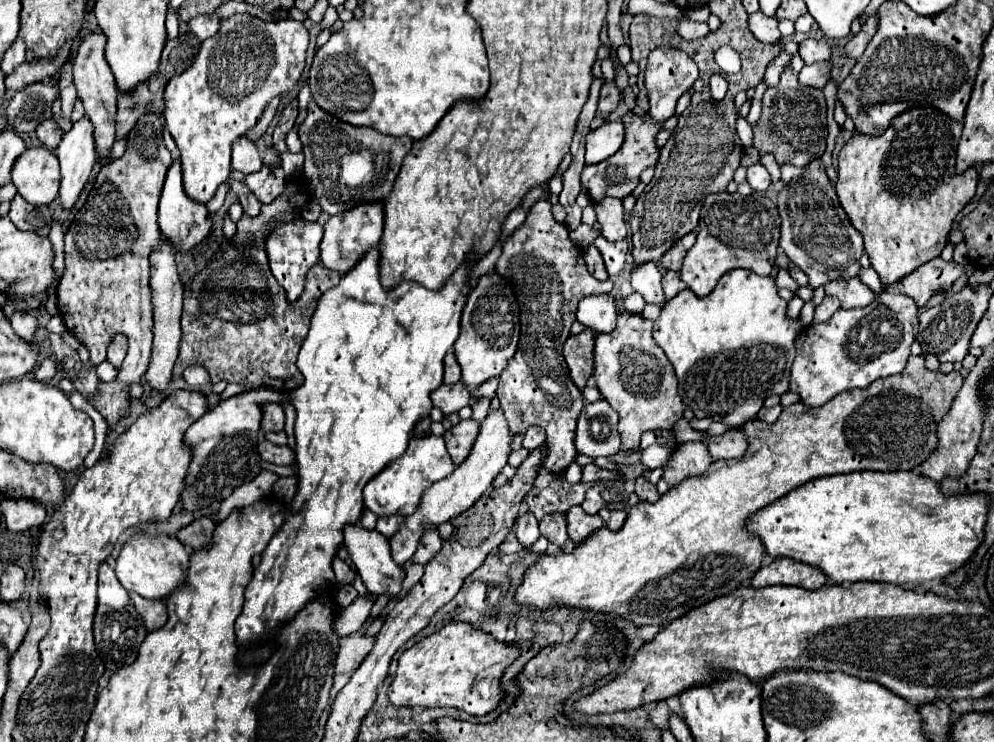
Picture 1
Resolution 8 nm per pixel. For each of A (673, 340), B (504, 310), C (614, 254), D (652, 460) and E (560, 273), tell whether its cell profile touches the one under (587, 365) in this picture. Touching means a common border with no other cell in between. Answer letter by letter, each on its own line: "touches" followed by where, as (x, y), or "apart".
A: apart
B: apart
C: apart
D: apart
E: touches (567, 366)

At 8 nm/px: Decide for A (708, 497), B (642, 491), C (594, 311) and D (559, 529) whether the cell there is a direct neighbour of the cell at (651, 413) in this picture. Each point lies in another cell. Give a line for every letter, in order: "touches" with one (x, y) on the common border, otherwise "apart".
A: apart
B: apart
C: touches (616, 320)
D: apart

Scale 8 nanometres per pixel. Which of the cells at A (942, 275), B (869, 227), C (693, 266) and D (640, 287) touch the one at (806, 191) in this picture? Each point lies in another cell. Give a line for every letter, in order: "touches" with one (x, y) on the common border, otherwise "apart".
A: apart
B: touches (849, 219)
C: touches (778, 224)
D: apart

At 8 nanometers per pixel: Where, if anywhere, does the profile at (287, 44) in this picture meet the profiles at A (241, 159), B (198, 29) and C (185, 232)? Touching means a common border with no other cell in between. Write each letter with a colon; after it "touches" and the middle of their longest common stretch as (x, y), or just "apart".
A: touches (231, 151)
B: touches (214, 34)
C: touches (183, 187)

